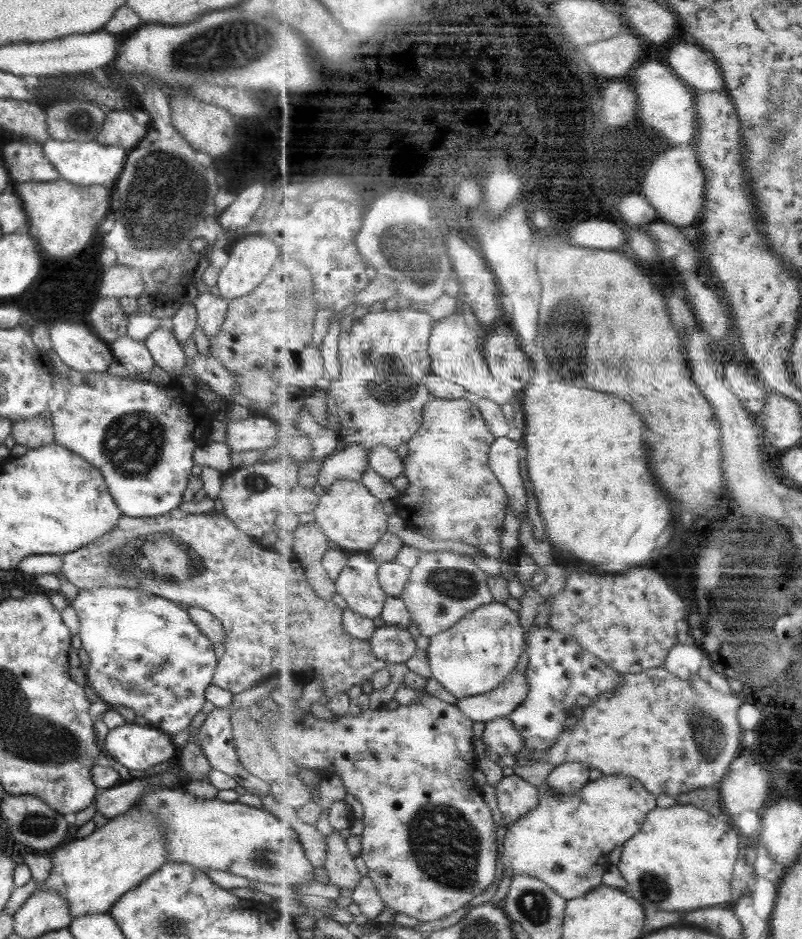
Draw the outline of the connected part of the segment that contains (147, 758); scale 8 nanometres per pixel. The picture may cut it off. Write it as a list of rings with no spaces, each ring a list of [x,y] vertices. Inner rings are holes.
[[[123,723],[109,730],[103,740],[105,752],[127,770],[146,770],[167,761],[175,746],[171,737],[148,725]]]

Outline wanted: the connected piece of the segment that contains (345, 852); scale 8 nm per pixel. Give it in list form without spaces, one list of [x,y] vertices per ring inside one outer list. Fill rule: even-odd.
[[[337,830],[331,837],[327,837],[327,861],[324,868],[327,870],[331,885],[353,891],[359,886],[363,876],[357,870],[345,840]]]

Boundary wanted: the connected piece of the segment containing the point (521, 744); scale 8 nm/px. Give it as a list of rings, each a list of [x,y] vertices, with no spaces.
[[[507,716],[486,722],[482,740],[489,749],[503,754],[517,754],[525,748],[526,740],[519,734],[514,722]]]

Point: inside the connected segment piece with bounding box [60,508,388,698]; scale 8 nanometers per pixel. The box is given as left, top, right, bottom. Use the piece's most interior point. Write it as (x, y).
(275, 627)

